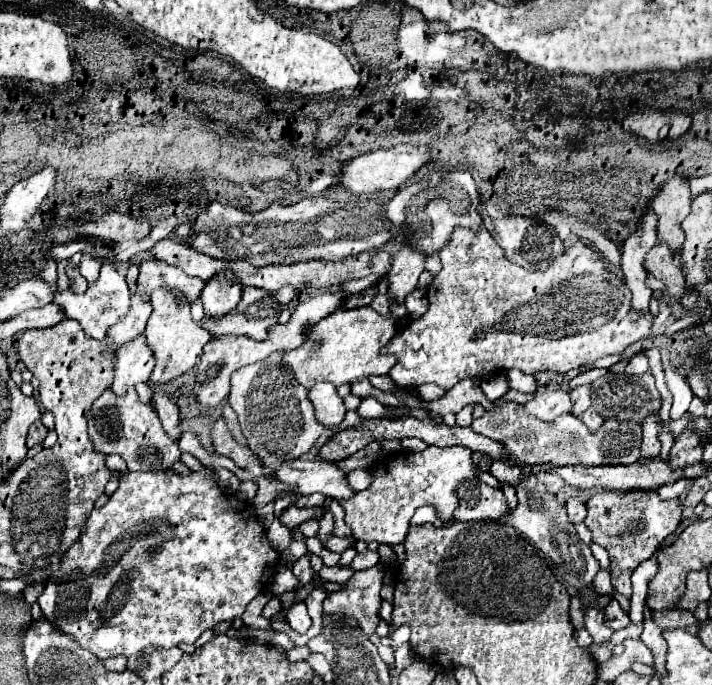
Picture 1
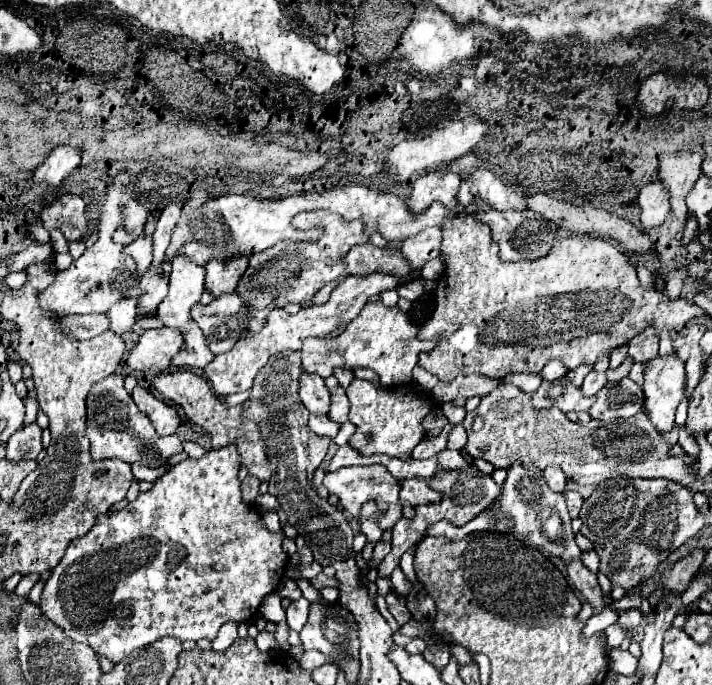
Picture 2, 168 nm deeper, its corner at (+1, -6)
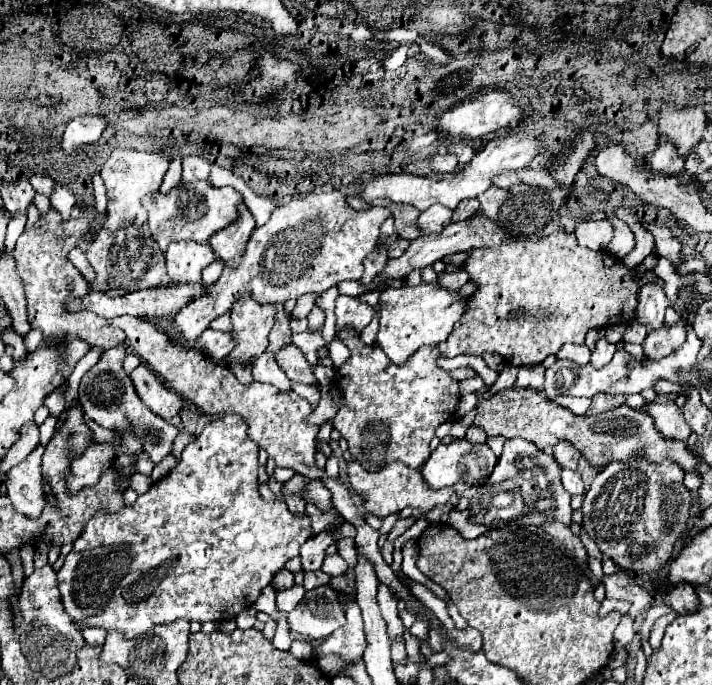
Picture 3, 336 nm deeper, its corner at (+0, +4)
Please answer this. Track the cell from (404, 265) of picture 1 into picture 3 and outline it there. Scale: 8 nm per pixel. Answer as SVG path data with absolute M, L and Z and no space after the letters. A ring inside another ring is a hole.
M436 203L419 216L419 228L423 234L439 234L449 222L451 222L453 210L447 210L445 206Z

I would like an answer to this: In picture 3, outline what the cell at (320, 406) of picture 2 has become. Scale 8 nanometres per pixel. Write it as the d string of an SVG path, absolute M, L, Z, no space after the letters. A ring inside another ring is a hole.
M293 344L283 346L277 354L275 354L275 362L279 362L279 368L287 374L287 378L295 380L295 382L303 382L303 384L315 384L315 374L311 372L305 356L301 354L301 350Z

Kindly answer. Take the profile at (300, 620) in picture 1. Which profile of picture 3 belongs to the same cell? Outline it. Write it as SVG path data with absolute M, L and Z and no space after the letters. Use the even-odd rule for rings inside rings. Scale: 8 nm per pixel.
M293 586L293 588L287 588L287 590L279 590L277 592L277 608L287 612L287 610L293 610L293 606L297 606L297 602L303 600L303 586Z

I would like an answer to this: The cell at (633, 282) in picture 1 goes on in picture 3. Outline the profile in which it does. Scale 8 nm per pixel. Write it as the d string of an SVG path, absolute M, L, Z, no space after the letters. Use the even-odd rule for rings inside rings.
M661 140L659 148L651 156L651 170L663 172L663 174L681 174L685 158L675 148L677 146L673 142Z

